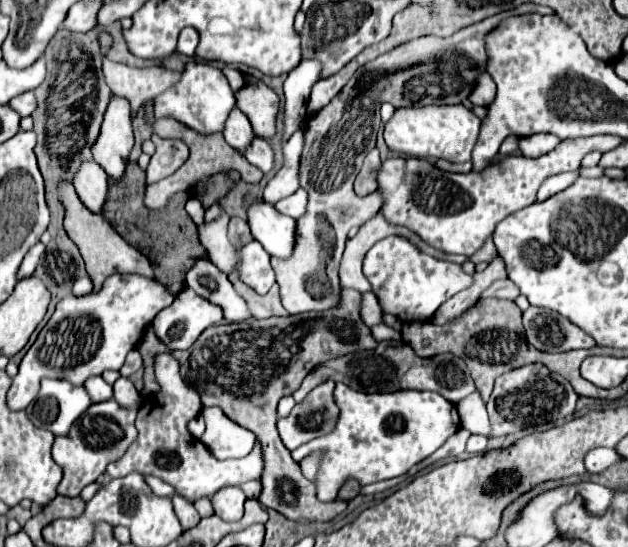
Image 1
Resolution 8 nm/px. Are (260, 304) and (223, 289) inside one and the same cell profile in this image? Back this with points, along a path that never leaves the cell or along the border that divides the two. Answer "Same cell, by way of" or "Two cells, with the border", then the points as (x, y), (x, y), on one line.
Two cells, with the border (228, 274), (237, 293), (247, 302), (251, 313), (254, 314), (254, 318)

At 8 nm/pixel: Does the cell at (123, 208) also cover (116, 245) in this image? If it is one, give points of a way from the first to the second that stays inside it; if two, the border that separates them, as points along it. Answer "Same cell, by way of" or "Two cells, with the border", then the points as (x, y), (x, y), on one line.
Two cells, with the border (103, 214), (103, 217), (119, 232), (119, 235), (125, 238), (129, 245), (135, 246), (143, 255), (149, 258), (155, 270), (156, 280)

